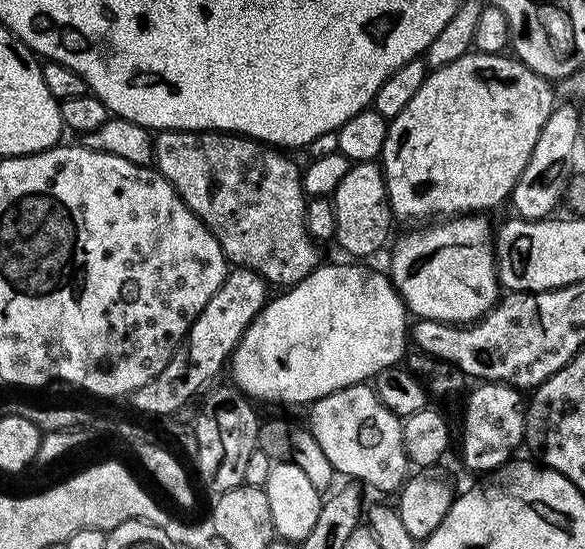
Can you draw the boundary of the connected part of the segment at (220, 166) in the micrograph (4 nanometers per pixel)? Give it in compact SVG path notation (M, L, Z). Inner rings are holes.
M160 131L154 135L153 166L178 190L184 205L204 221L234 267L255 271L267 284L275 283L278 289L294 287L319 267L319 244L306 227L308 196L302 189L302 171L289 154L233 133Z

